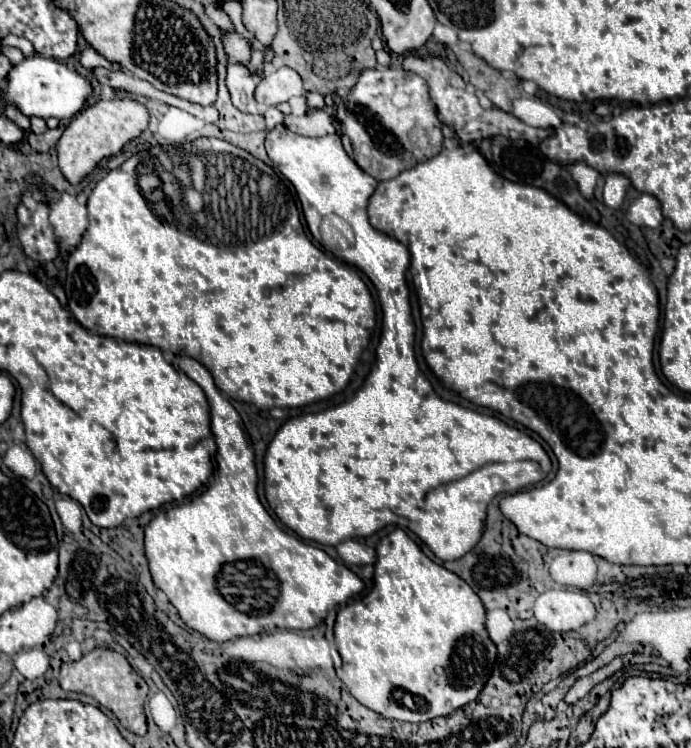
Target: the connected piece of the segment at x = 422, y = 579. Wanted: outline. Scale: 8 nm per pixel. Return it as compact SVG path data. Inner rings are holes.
M394 529L390 535L382 537L378 547L376 547L376 565L374 565L374 587L368 595L364 595L360 601L354 601L346 607L342 607L338 611L335 625L334 625L334 643L340 657L342 659L342 666L337 670L338 677L346 683L346 687L350 689L350 693L362 703L366 705L368 709L380 713L382 717L386 719L396 719L396 721L412 721L412 723L418 723L418 721L428 721L428 719L434 719L434 717L440 717L440 715L448 715L452 713L454 709L474 701L478 697L478 693L482 691L488 675L490 675L490 665L494 663L494 657L496 657L496 647L494 643L488 639L486 635L486 629L484 629L484 617L486 617L486 609L482 605L482 601L478 599L478 595L454 573L450 573L448 569L444 569L442 565L436 565L434 561L430 561L422 549L402 531L402 529ZM404 693L410 693L414 697L414 701L418 703L416 709L410 709L402 703L402 697Z

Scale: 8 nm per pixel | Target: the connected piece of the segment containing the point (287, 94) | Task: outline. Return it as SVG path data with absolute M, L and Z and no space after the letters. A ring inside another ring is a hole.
M280 67L276 71L270 71L260 85L256 87L254 99L260 105L280 105L284 101L290 101L292 97L304 95L306 89L302 87L302 79L298 73L290 67Z

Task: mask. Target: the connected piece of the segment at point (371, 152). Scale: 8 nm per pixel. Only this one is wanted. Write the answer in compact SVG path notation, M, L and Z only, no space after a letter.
M366 69L354 89L336 105L340 131L352 141L354 161L378 181L392 179L442 149L442 125L422 77L394 69Z

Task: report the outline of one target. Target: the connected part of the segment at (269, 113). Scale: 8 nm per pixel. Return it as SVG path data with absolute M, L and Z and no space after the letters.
M268 107L268 109L264 111L264 117L266 117L266 127L268 127L268 129L272 129L274 125L278 125L278 123L284 121L284 115L282 115L276 107Z

